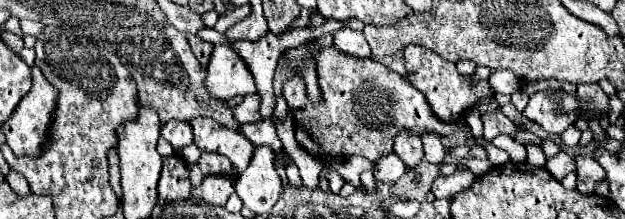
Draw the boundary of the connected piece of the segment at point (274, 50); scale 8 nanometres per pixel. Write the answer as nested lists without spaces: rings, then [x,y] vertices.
[[[327,19],[327,25],[325,27],[321,27],[321,29],[289,29],[289,31],[285,31],[285,33],[281,33],[281,35],[271,35],[271,33],[267,33],[267,35],[263,35],[263,37],[259,37],[257,41],[237,41],[237,43],[233,43],[231,47],[243,57],[243,61],[249,65],[249,69],[251,69],[251,73],[253,73],[253,77],[255,77],[255,83],[257,83],[257,93],[261,95],[261,115],[263,115],[263,119],[271,119],[273,117],[273,111],[275,111],[275,93],[273,93],[273,73],[275,73],[275,69],[277,69],[277,61],[279,61],[279,55],[287,49],[287,47],[297,47],[299,43],[305,43],[307,39],[315,39],[315,37],[321,37],[323,33],[327,33],[327,31],[337,31],[337,29],[343,29],[343,23],[339,23],[339,21],[331,21],[331,19]]]

